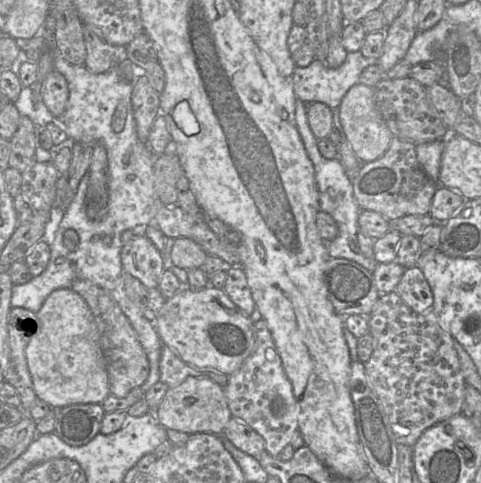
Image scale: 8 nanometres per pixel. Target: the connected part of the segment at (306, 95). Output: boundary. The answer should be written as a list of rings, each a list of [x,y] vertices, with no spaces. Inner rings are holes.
[[[359,50],[348,52],[342,65],[337,68],[330,68],[325,61],[314,60],[306,67],[296,67],[290,77],[294,93],[297,99],[306,104],[322,102],[331,109],[339,108],[341,101],[348,90],[359,83],[359,77],[364,68],[376,64],[377,60],[366,58]]]

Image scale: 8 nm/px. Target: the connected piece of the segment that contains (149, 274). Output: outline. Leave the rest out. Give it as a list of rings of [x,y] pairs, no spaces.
[[[135,236],[123,244],[120,258],[125,272],[138,279],[146,288],[158,288],[164,271],[163,259],[161,253],[146,236]]]

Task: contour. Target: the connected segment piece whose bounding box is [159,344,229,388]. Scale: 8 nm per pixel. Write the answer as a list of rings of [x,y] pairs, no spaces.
[[[163,344],[161,349],[161,357],[159,362],[160,381],[173,388],[180,385],[186,378],[190,376],[205,376],[225,388],[228,383],[228,375],[214,368],[199,368],[189,365],[167,345]]]

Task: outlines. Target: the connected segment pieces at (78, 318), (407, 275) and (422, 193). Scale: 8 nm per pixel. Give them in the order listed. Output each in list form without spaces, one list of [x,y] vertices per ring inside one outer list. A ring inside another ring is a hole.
[[[71,288],[53,291],[36,313],[38,328],[26,346],[29,374],[38,398],[52,408],[101,404],[110,394],[108,372],[94,316]]]
[[[417,266],[404,270],[395,292],[414,312],[425,313],[432,309],[433,293],[422,270]]]
[[[393,137],[389,148],[379,159],[363,163],[353,179],[354,196],[359,207],[373,210],[390,222],[405,215],[429,215],[433,196],[439,185],[424,172],[416,156],[416,145]]]

